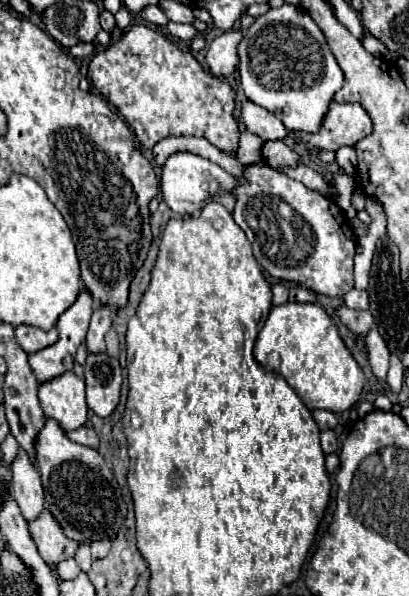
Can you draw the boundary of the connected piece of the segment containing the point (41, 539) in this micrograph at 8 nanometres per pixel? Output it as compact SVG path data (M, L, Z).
M47 510L43 512L43 516L39 516L39 520L33 520L29 524L29 530L31 530L31 536L37 544L41 558L49 566L75 556L75 552L79 548L79 544L75 544L73 540L67 540L63 536L59 524L55 524L55 518Z

